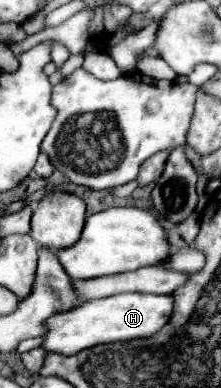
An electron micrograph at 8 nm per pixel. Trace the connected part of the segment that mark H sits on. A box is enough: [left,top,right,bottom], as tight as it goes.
[42,293,174,355]

